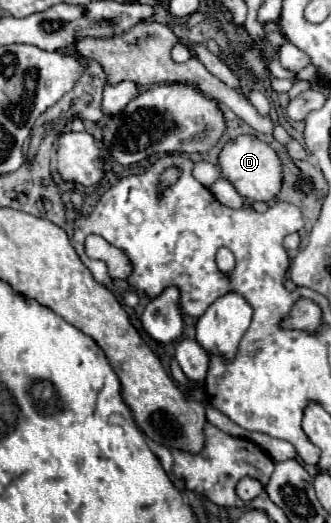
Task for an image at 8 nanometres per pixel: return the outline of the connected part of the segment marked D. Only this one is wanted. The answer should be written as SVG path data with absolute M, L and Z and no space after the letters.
M238 135L224 143L218 153L220 175L234 185L234 189L248 201L270 201L282 187L282 167L278 155L254 135Z

